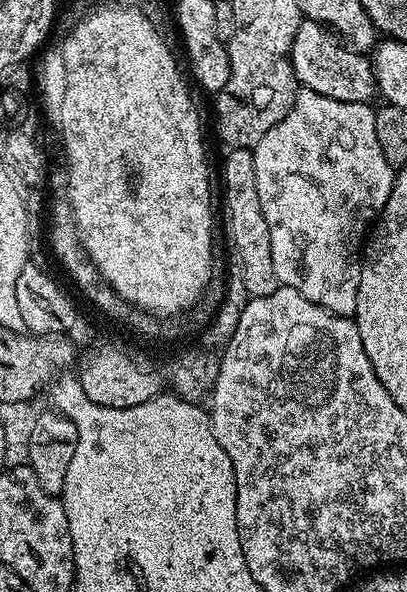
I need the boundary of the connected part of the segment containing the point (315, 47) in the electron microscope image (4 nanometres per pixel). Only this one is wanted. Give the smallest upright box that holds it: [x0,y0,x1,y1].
[291,18,377,104]

